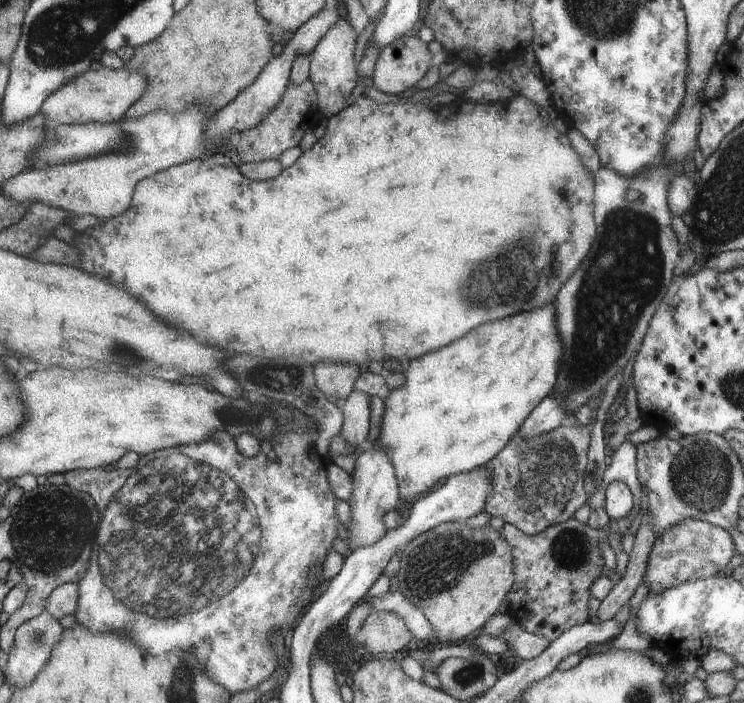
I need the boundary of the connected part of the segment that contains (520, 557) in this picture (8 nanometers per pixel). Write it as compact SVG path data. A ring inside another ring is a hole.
M575 518L565 520L562 524L553 524L536 535L527 535L510 523L504 524L499 532L513 549L513 572L516 577L512 590L506 595L507 613L511 618L518 624L522 623L529 633L545 636L549 641L556 640L573 626L588 621L588 588L600 574L603 574L602 544L608 544L608 531L607 528L594 530L587 523L579 522Z

